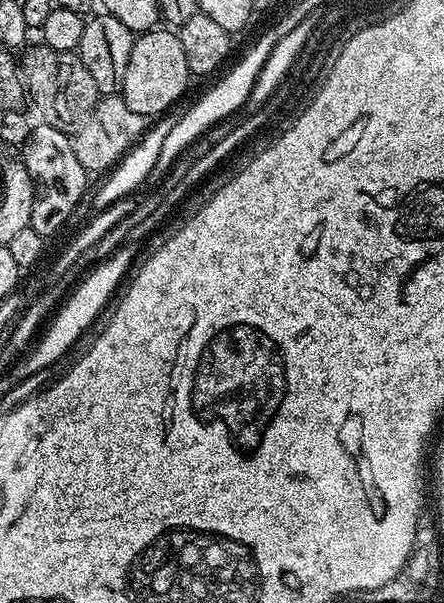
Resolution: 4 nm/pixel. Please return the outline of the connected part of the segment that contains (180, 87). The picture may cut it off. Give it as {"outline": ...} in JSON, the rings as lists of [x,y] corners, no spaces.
{"outline":[[[153,29],[143,31],[135,38],[132,53],[128,57],[128,69],[124,69],[124,81],[120,92],[122,100],[136,113],[158,117],[171,110],[174,102],[186,91],[192,74],[178,33],[173,30]]]}

